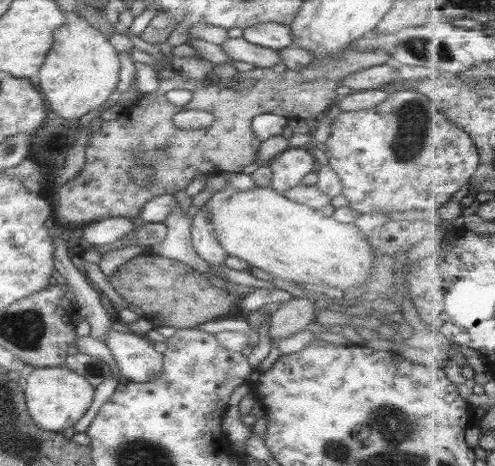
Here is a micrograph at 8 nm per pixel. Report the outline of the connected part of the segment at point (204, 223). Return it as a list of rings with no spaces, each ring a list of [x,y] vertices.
[[[202,207],[198,208],[196,215],[192,217],[190,240],[192,249],[194,249],[194,253],[198,255],[200,261],[211,267],[223,265],[226,254],[220,248],[220,244],[216,242],[212,233],[210,219],[206,217],[206,211]]]

